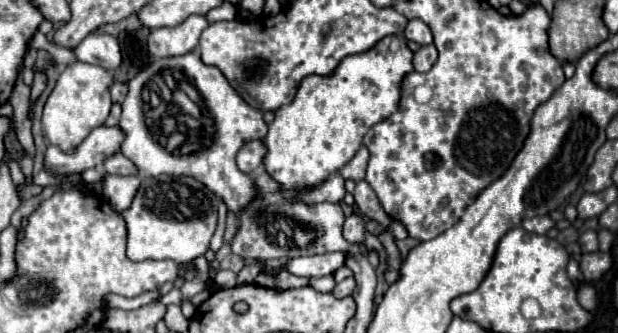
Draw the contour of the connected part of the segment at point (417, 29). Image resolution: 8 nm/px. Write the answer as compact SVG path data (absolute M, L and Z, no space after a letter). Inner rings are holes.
M411 19L407 29L405 29L405 37L411 41L417 41L419 45L431 45L433 43L433 33L431 27L427 23L423 23L421 19Z

